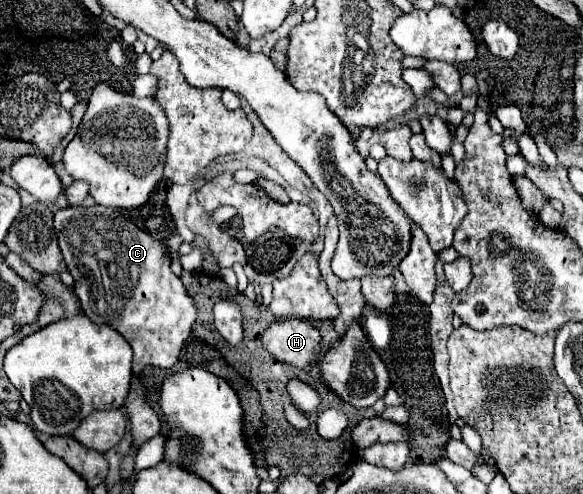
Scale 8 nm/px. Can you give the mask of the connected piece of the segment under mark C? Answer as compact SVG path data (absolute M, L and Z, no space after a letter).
M65 207L55 211L55 233L59 239L61 253L65 257L67 269L75 279L75 293L81 301L83 313L97 325L111 325L119 331L133 349L133 371L139 373L145 365L173 367L177 361L185 339L197 321L197 307L193 297L187 293L185 285L177 275L171 273L171 257L167 247L141 231L135 223L125 219L115 207Z

